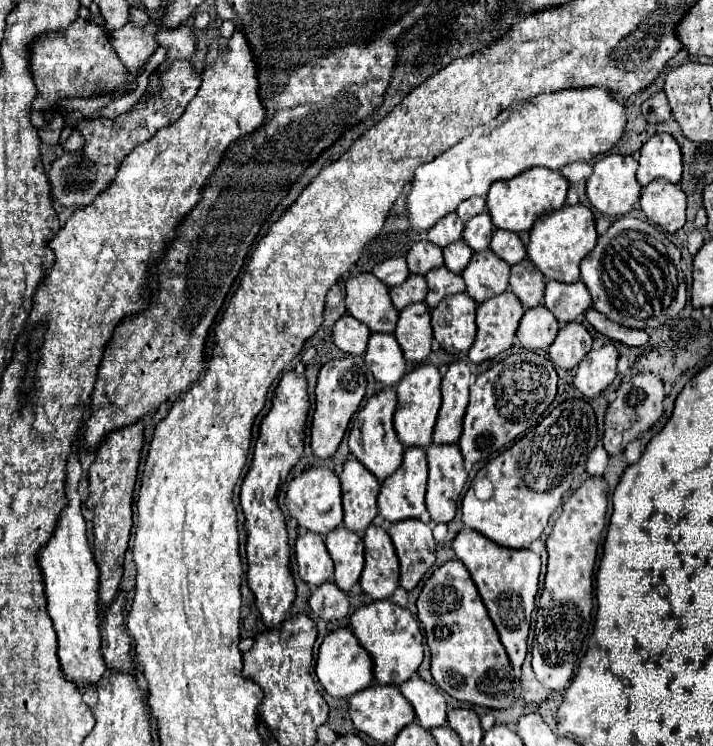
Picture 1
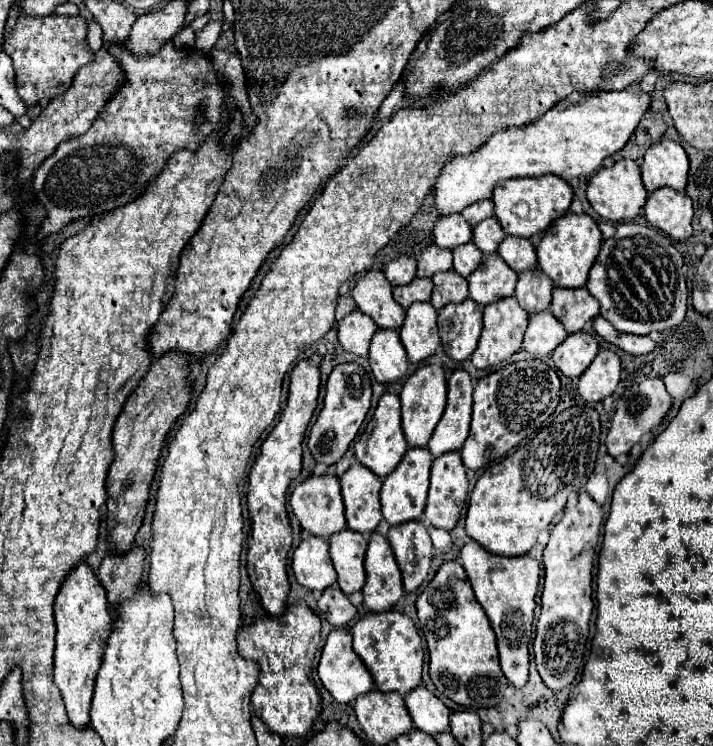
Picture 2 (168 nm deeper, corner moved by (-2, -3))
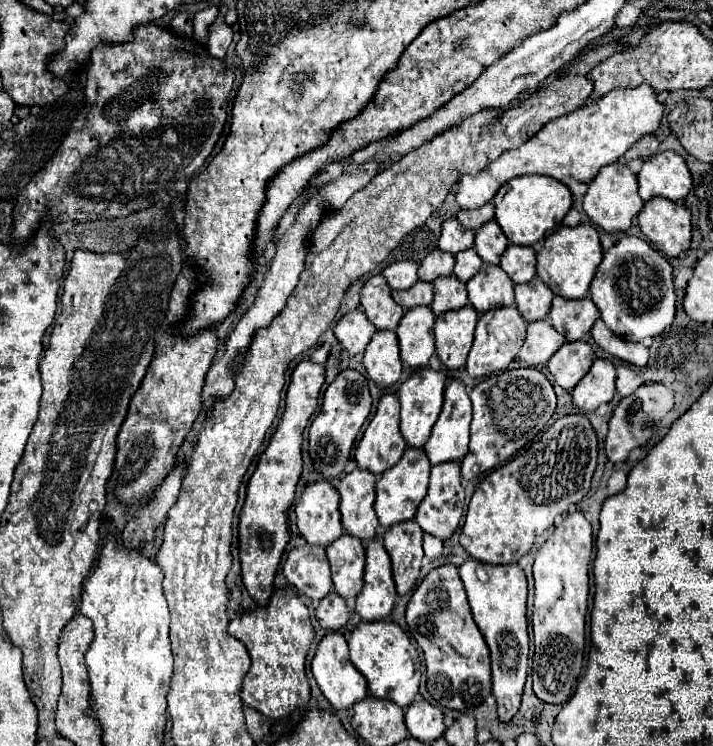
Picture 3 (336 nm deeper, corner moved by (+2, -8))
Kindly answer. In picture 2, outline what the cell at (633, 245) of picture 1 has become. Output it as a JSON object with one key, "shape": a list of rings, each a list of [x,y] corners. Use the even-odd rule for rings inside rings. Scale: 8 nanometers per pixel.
{"shape":[[[622,222],[616,234],[602,242],[600,254],[590,268],[588,292],[600,302],[600,314],[626,334],[652,334],[678,326],[686,316],[684,260],[672,238],[648,226]]]}

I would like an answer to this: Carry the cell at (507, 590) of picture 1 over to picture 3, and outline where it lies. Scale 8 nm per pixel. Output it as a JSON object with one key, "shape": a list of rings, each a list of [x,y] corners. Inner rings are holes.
{"shape":[[[468,559],[464,565],[458,567],[460,577],[466,587],[468,603],[472,607],[474,621],[480,629],[480,633],[486,639],[486,645],[490,649],[492,657],[492,693],[496,697],[498,705],[498,721],[510,723],[516,715],[520,701],[522,701],[522,689],[526,681],[526,661],[528,661],[528,623],[526,623],[526,575],[516,565],[488,565],[480,563],[476,559]],[[478,569],[482,569],[488,579],[480,579]]]}

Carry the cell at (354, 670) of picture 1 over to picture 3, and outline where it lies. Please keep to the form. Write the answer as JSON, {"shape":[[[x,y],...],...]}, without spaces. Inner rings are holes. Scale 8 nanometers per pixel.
{"shape":[[[330,631],[318,643],[318,649],[310,667],[320,691],[332,703],[334,709],[350,709],[356,701],[368,695],[368,683],[364,681],[364,677],[360,677],[360,671],[348,661],[348,645],[346,645],[346,639],[338,631]]]}

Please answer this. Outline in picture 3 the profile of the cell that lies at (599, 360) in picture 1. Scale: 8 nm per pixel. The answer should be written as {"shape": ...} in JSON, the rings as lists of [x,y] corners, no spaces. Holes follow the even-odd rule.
{"shape":[[[594,359],[590,371],[574,387],[572,397],[580,411],[596,411],[602,403],[612,401],[614,397],[614,379],[616,369],[608,359]]]}

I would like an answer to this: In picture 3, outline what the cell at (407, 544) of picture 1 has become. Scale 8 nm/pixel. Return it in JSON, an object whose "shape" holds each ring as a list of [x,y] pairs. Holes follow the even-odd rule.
{"shape":[[[416,521],[396,523],[384,533],[384,547],[392,559],[392,575],[400,595],[414,589],[418,581],[420,563],[424,557],[422,535],[424,533]]]}

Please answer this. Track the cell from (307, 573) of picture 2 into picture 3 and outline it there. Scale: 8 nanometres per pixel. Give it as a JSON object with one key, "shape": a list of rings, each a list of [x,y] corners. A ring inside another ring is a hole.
{"shape":[[[302,545],[292,549],[286,555],[284,577],[314,601],[324,599],[332,591],[330,565],[324,547]]]}

